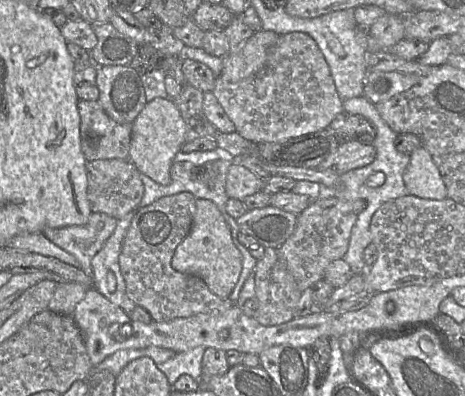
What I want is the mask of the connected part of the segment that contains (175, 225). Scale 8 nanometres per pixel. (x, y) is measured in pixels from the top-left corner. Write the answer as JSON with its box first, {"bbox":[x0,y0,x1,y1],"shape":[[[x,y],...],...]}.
{"bbox":[119,192,235,322],"shape":[[[181,192],[140,208],[124,237],[119,265],[126,283],[126,294],[136,305],[147,310],[153,321],[166,322],[201,313],[221,313],[235,304],[212,293],[200,277],[178,272],[171,266],[176,248],[191,229],[196,200],[190,192]]]}

